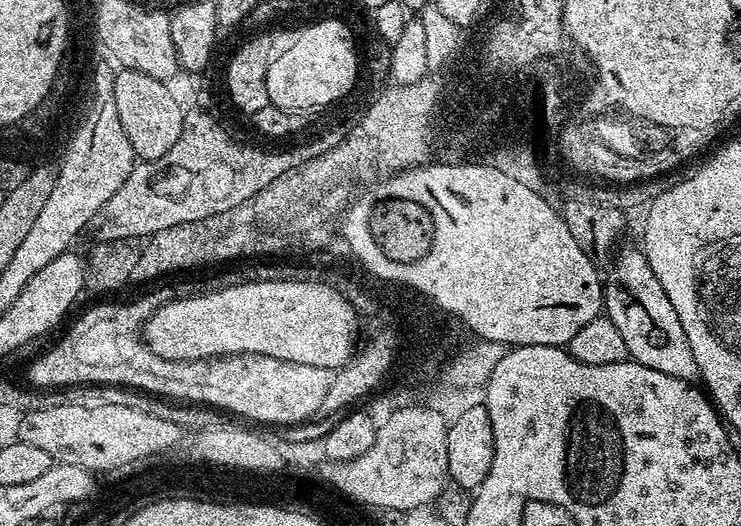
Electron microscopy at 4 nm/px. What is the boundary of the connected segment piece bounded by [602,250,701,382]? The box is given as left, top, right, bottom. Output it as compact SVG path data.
M643 251L624 253L613 266L612 273L606 276L603 289L603 311L614 322L614 326L618 326L618 331L626 342L629 357L635 363L650 370L658 370L662 374L670 374L679 380L696 382L701 379L698 362L694 360L694 350L690 350L690 342L686 338L686 330L682 330L682 322L678 322L678 314L674 311L674 306L670 306L670 298L666 298L666 290L662 290L662 282L658 282Z

